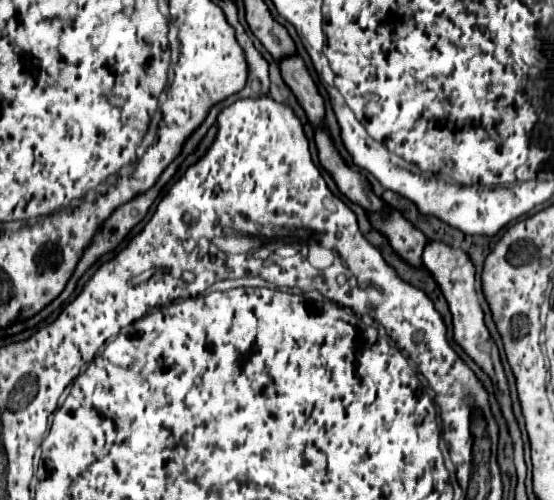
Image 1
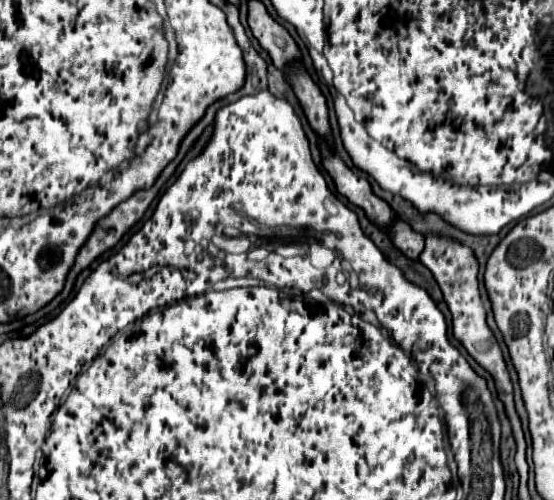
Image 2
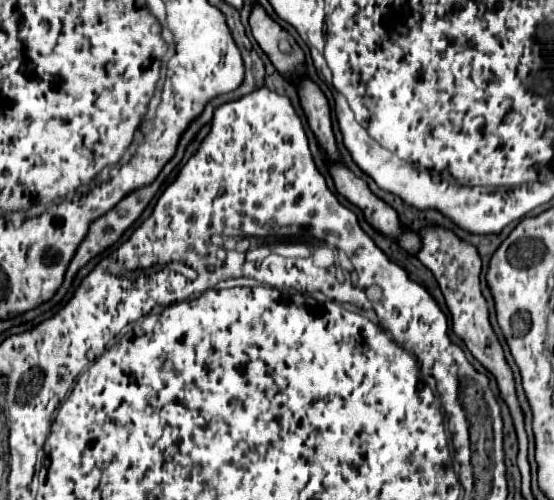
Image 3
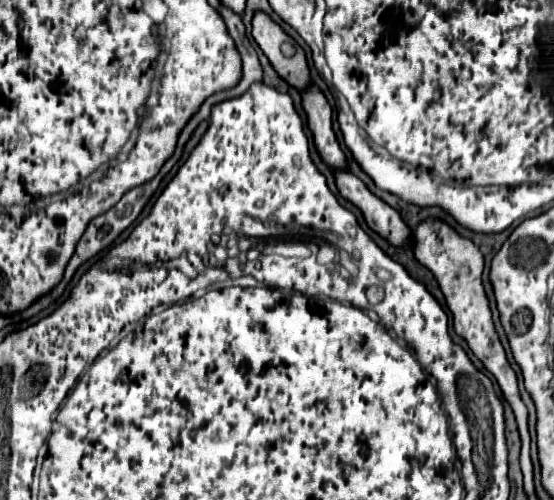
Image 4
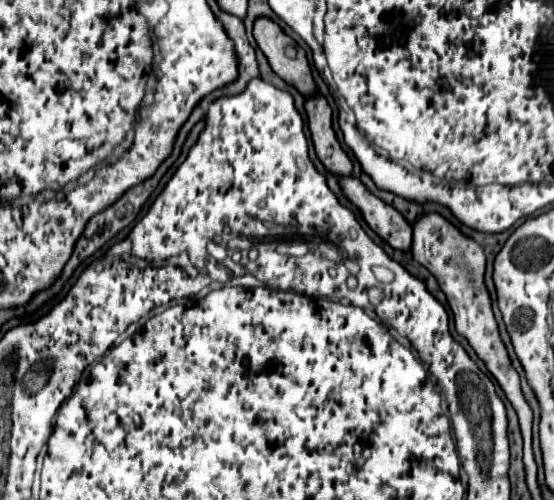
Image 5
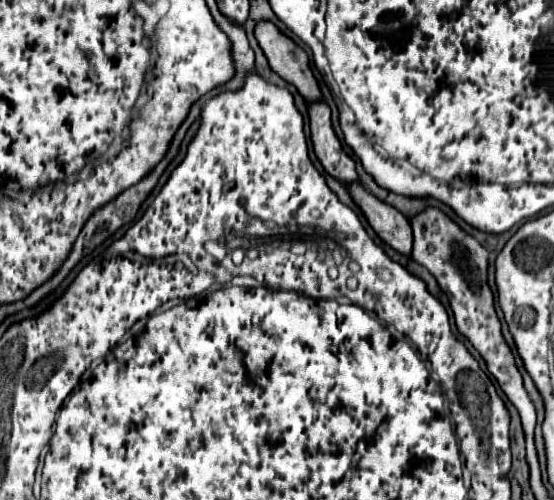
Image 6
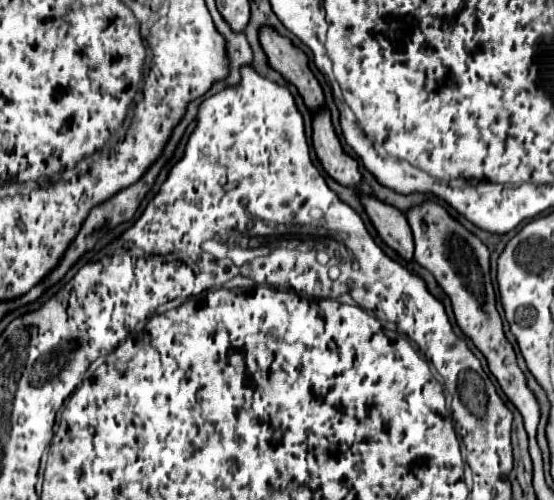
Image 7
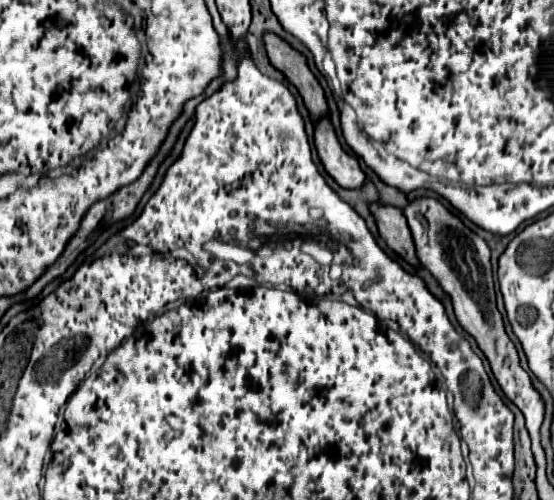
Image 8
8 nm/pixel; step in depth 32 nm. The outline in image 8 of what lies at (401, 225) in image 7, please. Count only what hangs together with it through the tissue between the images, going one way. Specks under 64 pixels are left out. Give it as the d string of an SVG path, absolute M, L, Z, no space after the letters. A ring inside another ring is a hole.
M372 202L368 206L368 210L374 216L378 232L384 238L384 242L388 244L388 248L392 248L396 254L400 254L408 264L420 266L414 244L412 244L412 234L404 220L402 210L396 206L380 204L380 202Z

